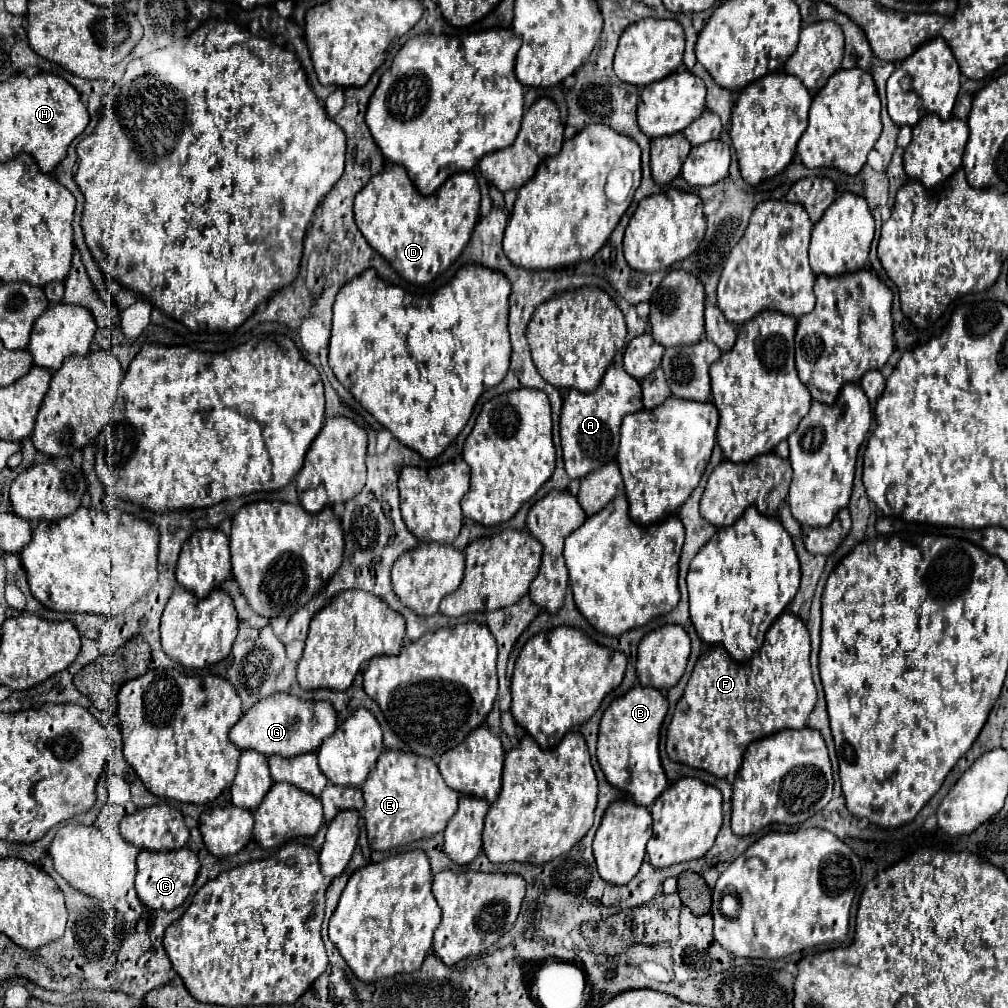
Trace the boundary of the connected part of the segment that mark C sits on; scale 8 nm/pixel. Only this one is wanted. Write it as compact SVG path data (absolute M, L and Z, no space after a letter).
M179 848L171 852L141 850L137 856L137 878L135 878L137 898L141 900L143 906L153 910L175 910L189 896L197 872L199 872L199 860L197 854L189 848Z

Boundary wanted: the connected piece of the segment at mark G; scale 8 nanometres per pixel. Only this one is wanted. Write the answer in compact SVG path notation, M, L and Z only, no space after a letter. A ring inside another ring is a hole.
M273 694L251 706L231 728L229 738L239 750L255 750L265 756L293 758L315 752L337 728L337 716L329 702L307 702L291 694Z

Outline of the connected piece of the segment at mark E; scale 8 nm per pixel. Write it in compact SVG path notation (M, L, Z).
M383 750L375 762L375 768L371 770L371 776L367 776L361 790L365 798L363 818L365 818L365 828L367 828L367 840L373 850L397 848L397 846L411 844L421 838L431 838L443 832L447 822L457 812L457 800L459 800L459 794L445 784L433 760L415 756L413 752L401 752L401 750Z

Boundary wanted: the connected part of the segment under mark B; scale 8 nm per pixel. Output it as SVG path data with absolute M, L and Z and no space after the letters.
M635 686L625 696L609 704L599 724L597 760L607 782L619 790L625 790L635 804L645 808L651 808L669 784L659 758L659 730L667 710L669 702L657 688Z

